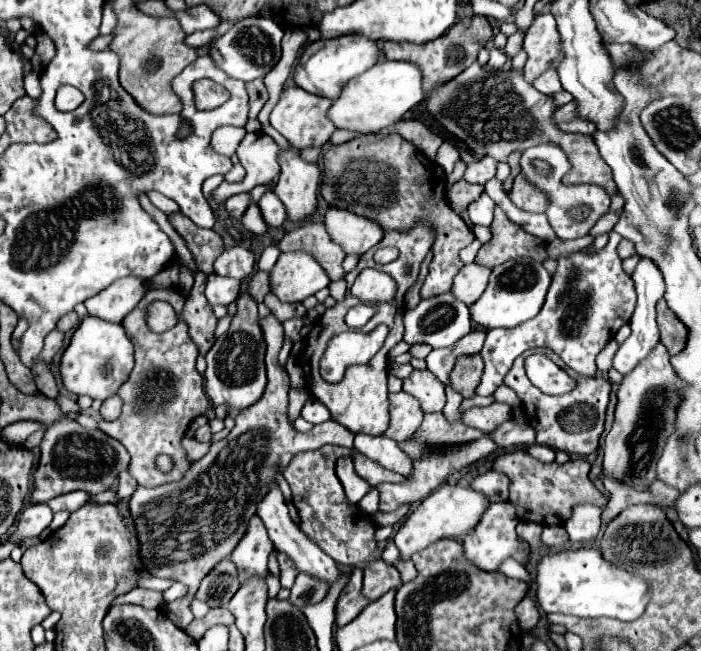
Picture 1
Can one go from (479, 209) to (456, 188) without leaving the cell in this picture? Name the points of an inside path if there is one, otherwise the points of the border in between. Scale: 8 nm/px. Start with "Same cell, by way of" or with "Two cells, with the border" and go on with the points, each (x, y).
Two cells, with the border (467, 212), (468, 206), (472, 202), (474, 202), (474, 200), (477, 200), (484, 191)

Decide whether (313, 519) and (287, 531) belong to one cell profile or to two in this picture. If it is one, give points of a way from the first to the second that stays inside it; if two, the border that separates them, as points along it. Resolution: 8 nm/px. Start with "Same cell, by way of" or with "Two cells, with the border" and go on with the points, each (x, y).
Two cells, with the border (299, 525), (302, 532), (305, 532), (306, 536), (309, 536), (317, 545), (321, 546), (322, 550), (341, 567)

